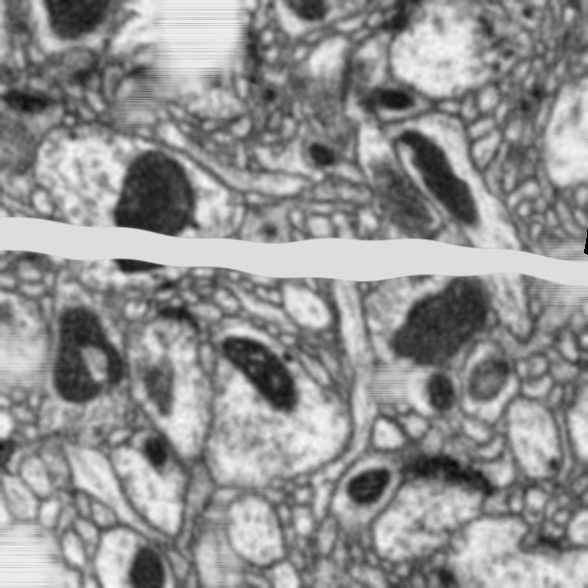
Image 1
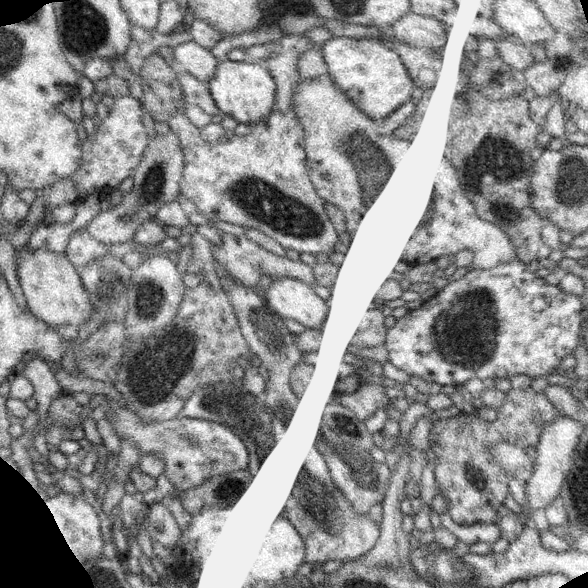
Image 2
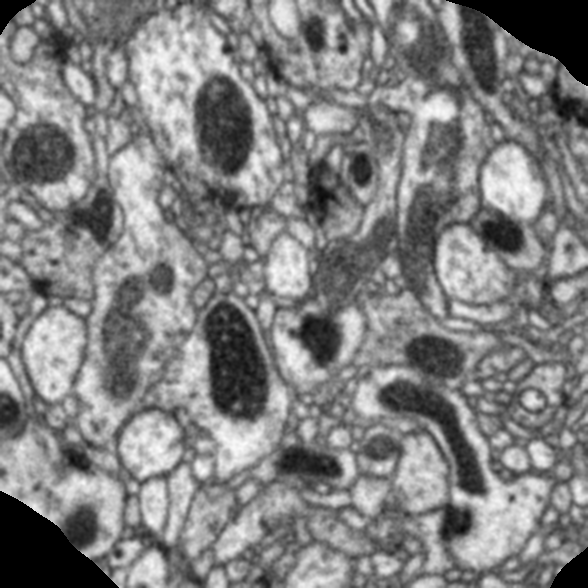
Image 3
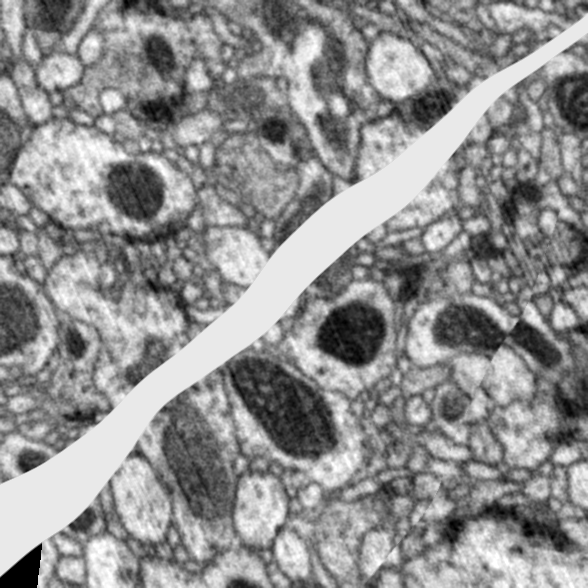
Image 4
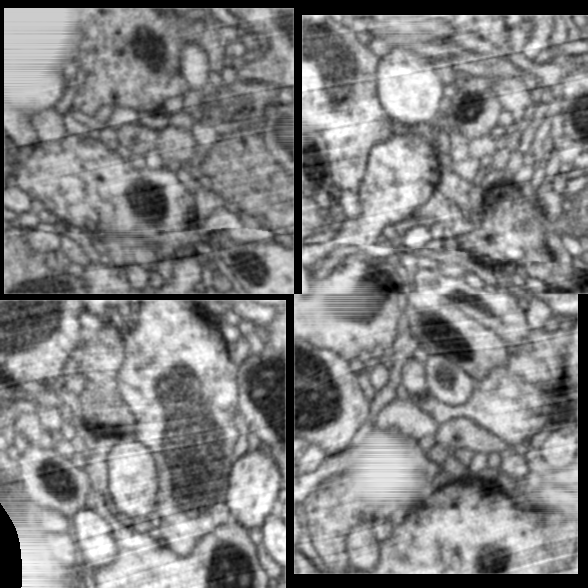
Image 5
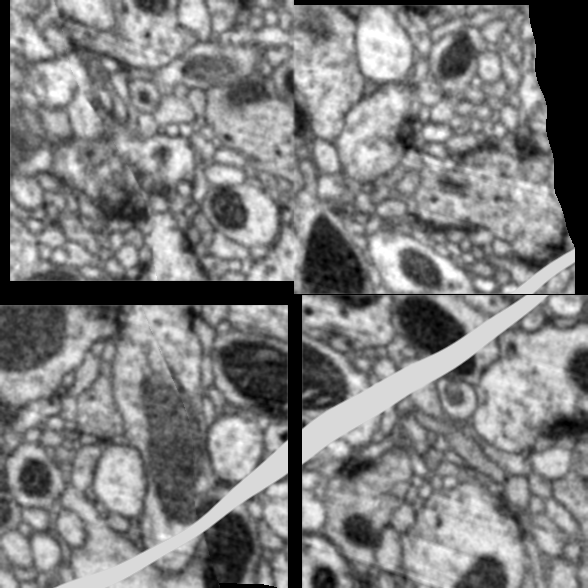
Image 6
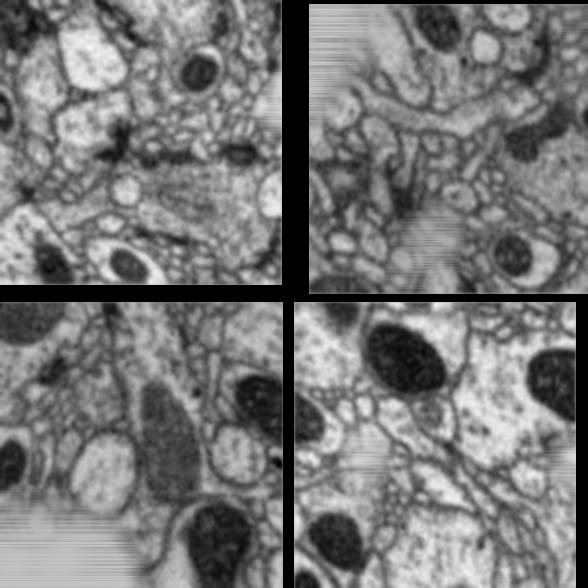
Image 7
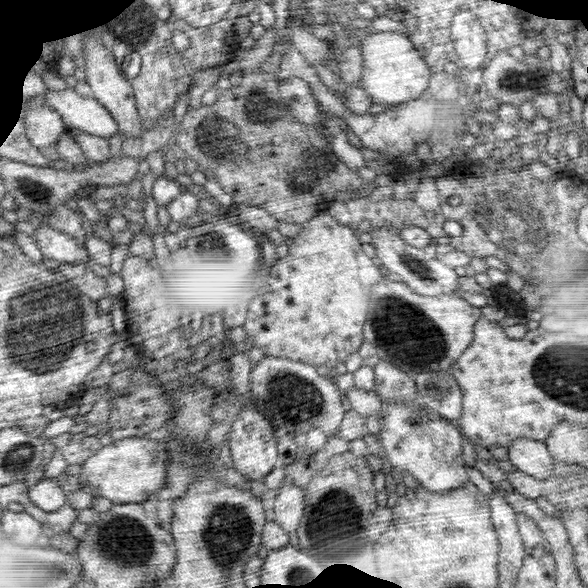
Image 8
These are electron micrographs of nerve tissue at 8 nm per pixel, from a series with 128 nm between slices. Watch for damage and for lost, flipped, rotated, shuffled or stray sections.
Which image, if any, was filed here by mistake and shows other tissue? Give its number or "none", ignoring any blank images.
none

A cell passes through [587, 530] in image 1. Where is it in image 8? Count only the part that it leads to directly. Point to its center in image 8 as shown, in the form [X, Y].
[531, 457]

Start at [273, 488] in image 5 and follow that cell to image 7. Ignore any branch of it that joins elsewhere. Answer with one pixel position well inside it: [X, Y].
[238, 457]

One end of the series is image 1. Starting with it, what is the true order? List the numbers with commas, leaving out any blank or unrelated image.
1, 2, 3, 4, 5, 6, 7, 8

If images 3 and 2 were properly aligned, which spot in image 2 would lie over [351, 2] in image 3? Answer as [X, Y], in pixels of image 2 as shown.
[499, 538]

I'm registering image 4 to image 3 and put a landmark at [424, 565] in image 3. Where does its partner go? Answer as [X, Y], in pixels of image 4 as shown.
[572, 465]

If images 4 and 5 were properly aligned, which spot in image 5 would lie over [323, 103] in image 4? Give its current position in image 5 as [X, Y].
[337, 126]

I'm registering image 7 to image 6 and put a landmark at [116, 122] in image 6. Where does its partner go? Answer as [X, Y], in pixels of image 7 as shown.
[409, 162]

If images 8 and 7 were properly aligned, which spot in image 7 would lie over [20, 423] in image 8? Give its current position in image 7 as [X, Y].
[9, 403]

